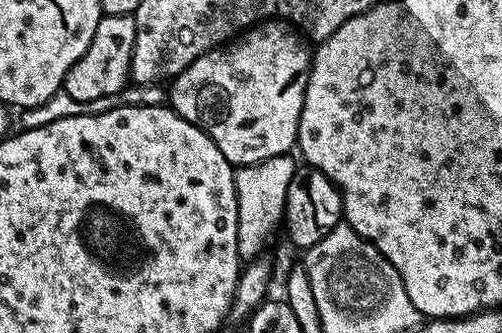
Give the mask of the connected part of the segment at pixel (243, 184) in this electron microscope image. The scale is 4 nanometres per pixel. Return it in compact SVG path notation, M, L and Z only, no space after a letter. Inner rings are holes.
M290 154L263 159L259 163L240 166L235 172L235 192L238 201L237 245L240 260L251 262L264 251L267 237L282 222L284 201L289 181L297 170L297 161Z

